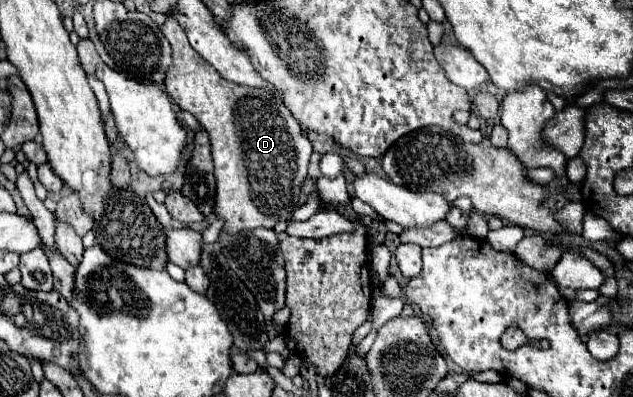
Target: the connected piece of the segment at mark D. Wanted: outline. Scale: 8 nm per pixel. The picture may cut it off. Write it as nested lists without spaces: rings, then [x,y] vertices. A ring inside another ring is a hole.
[[[166,19],[160,27],[164,37],[170,41],[172,47],[172,63],[166,71],[166,91],[174,99],[174,103],[182,109],[192,113],[206,133],[210,135],[212,143],[212,157],[214,157],[214,173],[216,173],[216,215],[226,219],[222,231],[226,233],[240,233],[254,227],[274,227],[280,219],[290,219],[292,209],[300,205],[300,189],[306,179],[308,159],[312,155],[312,143],[300,133],[298,121],[292,117],[288,107],[276,99],[270,91],[252,89],[246,85],[230,83],[220,77],[220,73],[206,61],[192,51],[184,29],[176,19]]]

